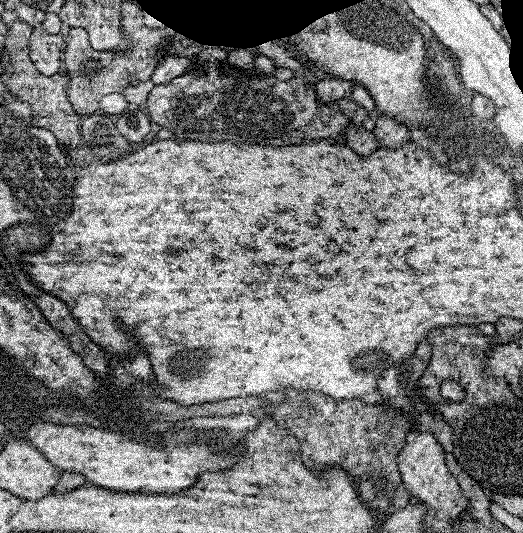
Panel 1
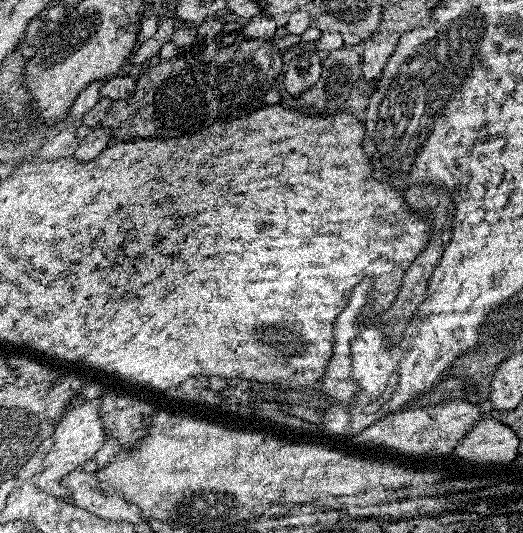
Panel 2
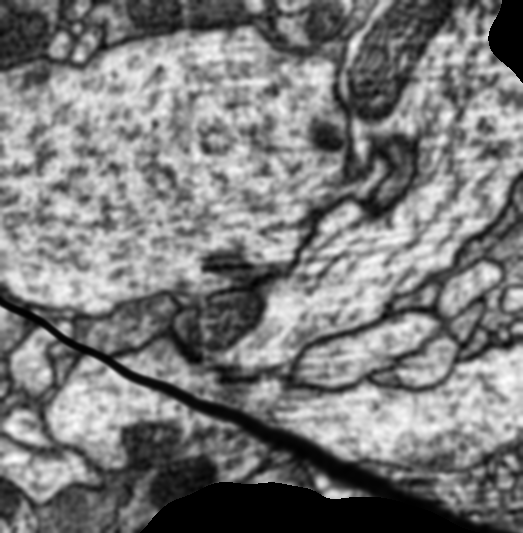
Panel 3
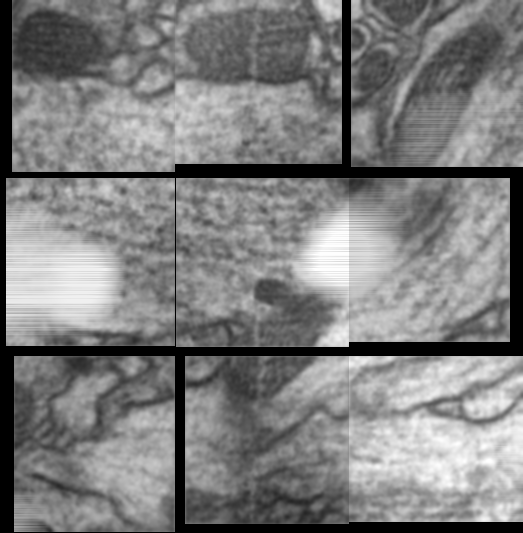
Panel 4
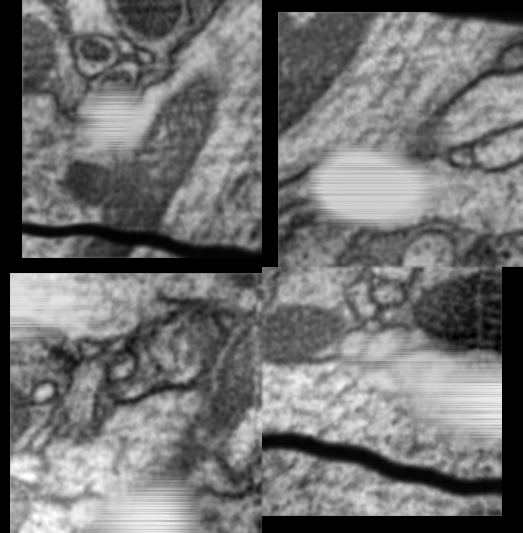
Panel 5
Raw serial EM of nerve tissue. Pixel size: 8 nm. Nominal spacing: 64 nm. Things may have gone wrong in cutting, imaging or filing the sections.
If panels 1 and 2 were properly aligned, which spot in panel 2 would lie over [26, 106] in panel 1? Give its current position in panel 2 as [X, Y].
[416, 37]

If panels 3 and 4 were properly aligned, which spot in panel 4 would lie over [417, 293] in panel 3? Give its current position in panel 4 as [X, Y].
[477, 319]

